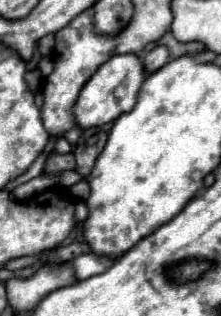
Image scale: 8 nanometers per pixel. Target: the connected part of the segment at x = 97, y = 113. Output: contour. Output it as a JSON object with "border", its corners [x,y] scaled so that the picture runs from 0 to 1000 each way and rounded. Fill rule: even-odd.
{"border":[[[516,174],[498,180],[371,275],[353,294],[353,313],[326,339],[335,351],[335,389],[362,408],[416,408],[452,402],[471,389],[498,389],[534,377],[552,358],[579,358],[615,332],[615,301],[652,263],[652,212],[633,180],[615,174]]]}

